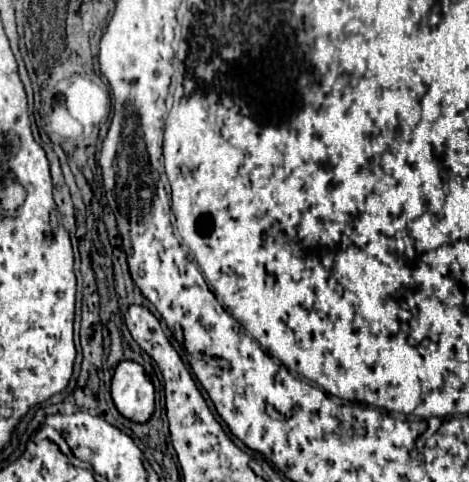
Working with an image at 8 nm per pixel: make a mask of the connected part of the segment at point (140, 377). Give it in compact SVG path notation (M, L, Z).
M123 360L117 364L111 382L111 396L117 410L125 418L133 422L147 422L155 408L153 394L153 384L145 376L141 364L133 360Z

